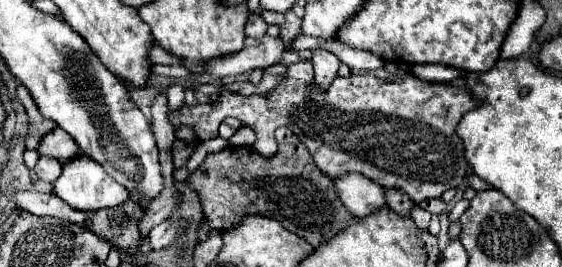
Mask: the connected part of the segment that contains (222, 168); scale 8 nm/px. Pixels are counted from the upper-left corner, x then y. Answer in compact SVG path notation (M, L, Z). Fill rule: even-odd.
M280 127L278 153L274 157L262 157L254 147L208 153L202 165L188 175L186 183L198 193L206 219L212 217L208 225L218 231L232 229L240 217L256 213L276 219L290 233L318 247L324 237L332 237L354 219L332 191L332 179L314 165L302 141L288 127Z

